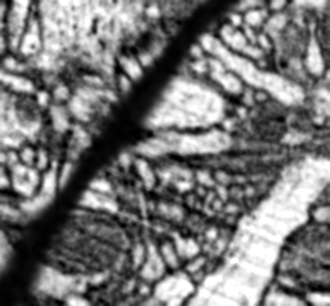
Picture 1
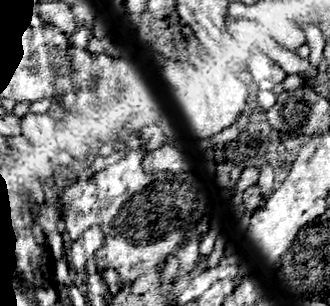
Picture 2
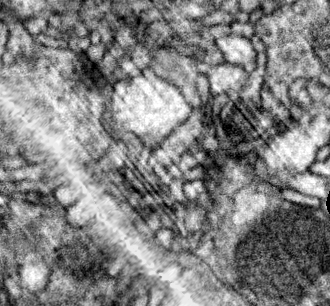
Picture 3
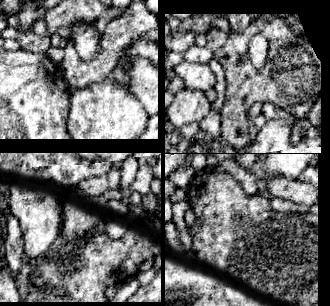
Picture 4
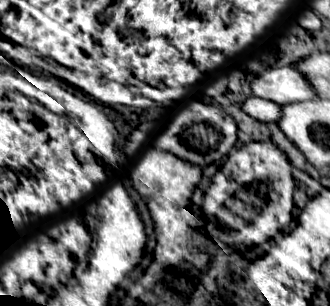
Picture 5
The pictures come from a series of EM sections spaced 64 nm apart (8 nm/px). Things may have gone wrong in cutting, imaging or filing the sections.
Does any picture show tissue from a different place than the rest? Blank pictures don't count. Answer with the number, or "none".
5

